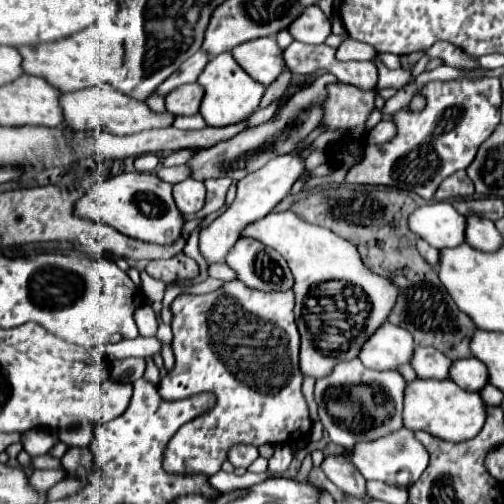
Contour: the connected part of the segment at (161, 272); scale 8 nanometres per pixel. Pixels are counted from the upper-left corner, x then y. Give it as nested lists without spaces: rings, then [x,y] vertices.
[[[179,253],[179,255],[171,257],[171,259],[149,261],[145,271],[153,279],[159,279],[163,283],[171,283],[171,281],[177,281],[177,279],[193,279],[193,277],[197,277],[199,275],[199,265],[197,265],[197,261],[193,261],[185,253]]]

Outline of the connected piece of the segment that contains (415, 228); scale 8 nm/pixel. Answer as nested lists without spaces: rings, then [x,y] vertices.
[[[435,201],[411,213],[409,229],[437,249],[459,247],[465,243],[467,219],[451,203]]]

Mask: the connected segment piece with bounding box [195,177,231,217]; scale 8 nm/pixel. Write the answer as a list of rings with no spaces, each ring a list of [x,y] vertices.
[[[219,177],[219,179],[207,179],[205,181],[205,187],[207,187],[207,201],[205,201],[205,207],[201,213],[197,213],[195,217],[205,217],[209,213],[215,213],[223,207],[225,203],[225,193],[229,189],[231,181],[229,177]]]

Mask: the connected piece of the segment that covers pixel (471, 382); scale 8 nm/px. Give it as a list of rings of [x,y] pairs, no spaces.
[[[477,357],[453,361],[449,377],[465,391],[481,391],[489,383],[487,367]]]

